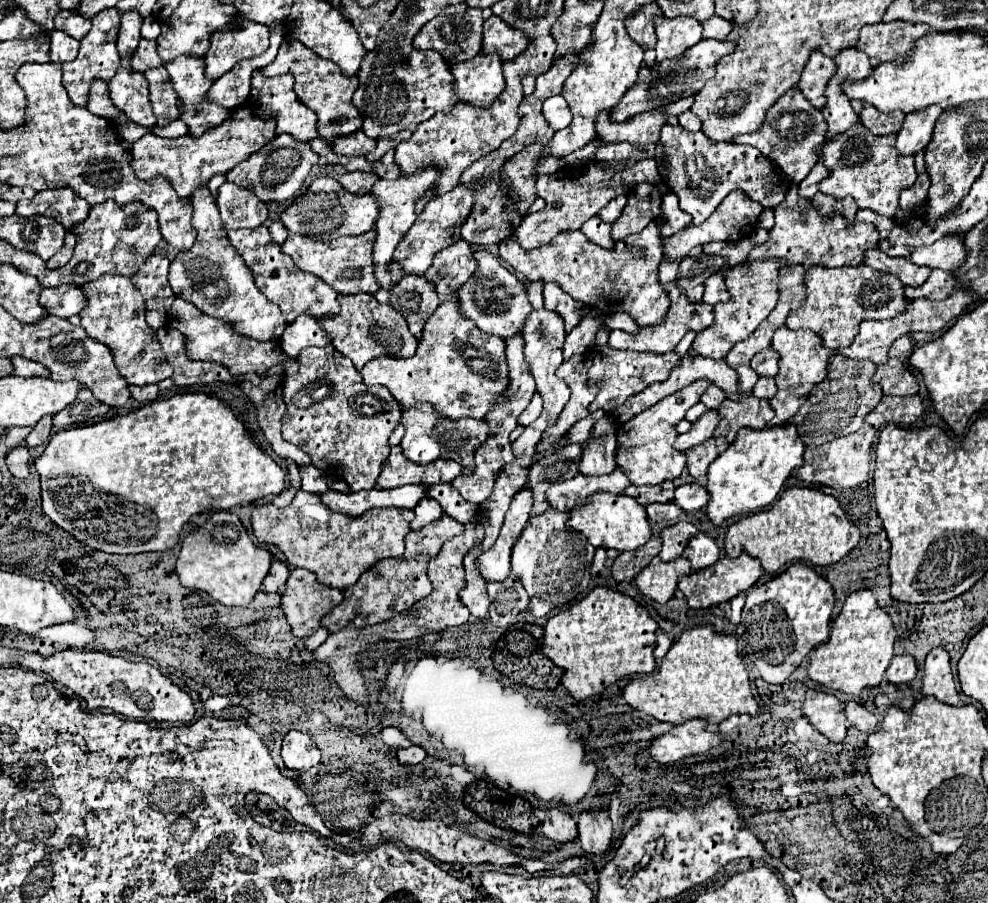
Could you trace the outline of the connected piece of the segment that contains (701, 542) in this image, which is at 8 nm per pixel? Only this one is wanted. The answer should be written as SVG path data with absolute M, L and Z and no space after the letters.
M699 533L691 535L691 541L687 543L687 551L683 551L683 555L691 561L691 567L697 571L713 565L719 559L719 547L711 537Z

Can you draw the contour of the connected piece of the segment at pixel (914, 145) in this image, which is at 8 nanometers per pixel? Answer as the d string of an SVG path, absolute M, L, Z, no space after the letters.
M927 107L923 111L909 113L903 121L901 131L897 133L897 151L901 155L913 155L917 151L923 151L931 141L933 127L941 113L941 107Z

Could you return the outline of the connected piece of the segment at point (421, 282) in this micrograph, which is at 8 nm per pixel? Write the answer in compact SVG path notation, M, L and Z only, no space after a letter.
M405 275L391 293L391 305L407 319L413 335L421 335L425 321L439 305L439 295L425 277Z

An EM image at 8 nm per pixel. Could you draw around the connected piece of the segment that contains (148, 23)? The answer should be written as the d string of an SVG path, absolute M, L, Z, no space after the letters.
M153 17L143 19L143 25L141 25L141 37L157 39L157 35L159 35L159 23L157 23Z

